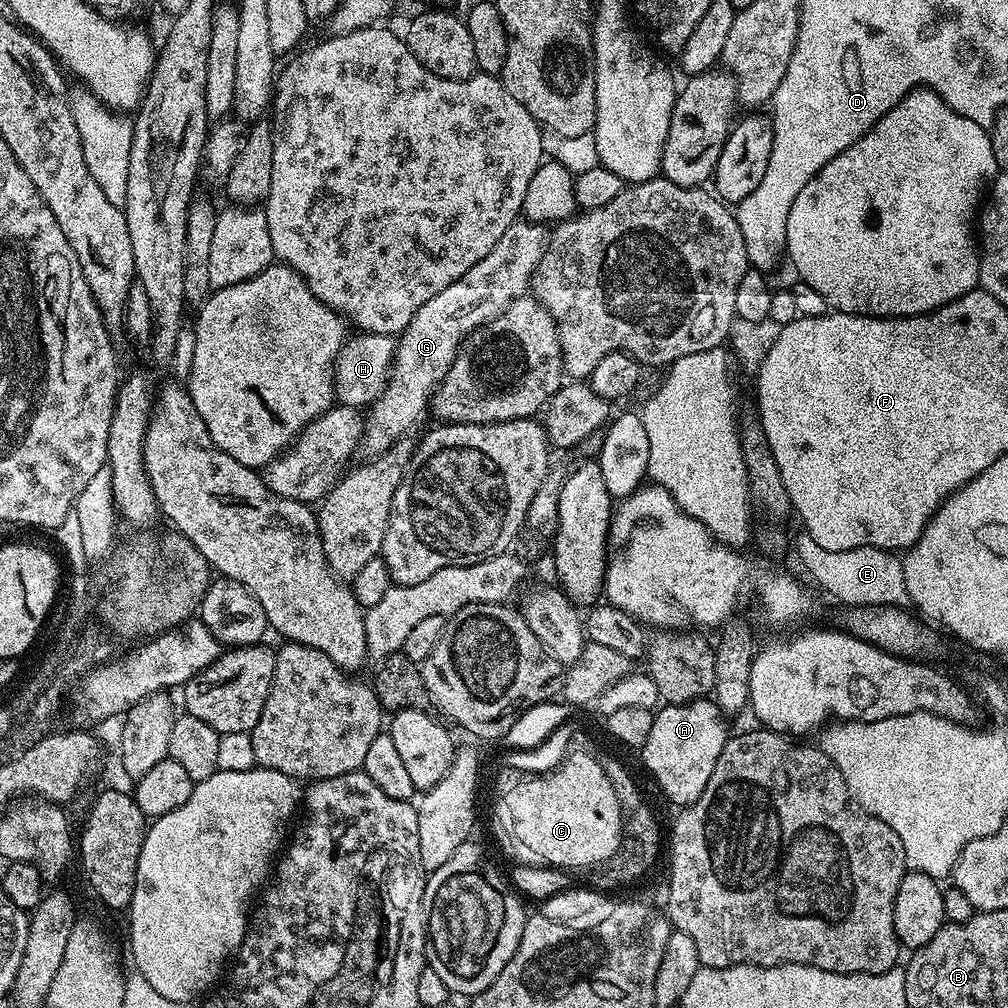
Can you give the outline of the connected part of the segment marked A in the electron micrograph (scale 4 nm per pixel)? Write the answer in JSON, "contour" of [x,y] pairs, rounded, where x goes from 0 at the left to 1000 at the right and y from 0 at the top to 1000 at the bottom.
{"contour":[[[705,693],[689,694],[685,698],[659,698],[648,709],[645,732],[637,743],[639,758],[663,794],[674,800],[688,798],[700,784],[704,768],[708,768],[712,748],[724,729],[722,715]]]}

